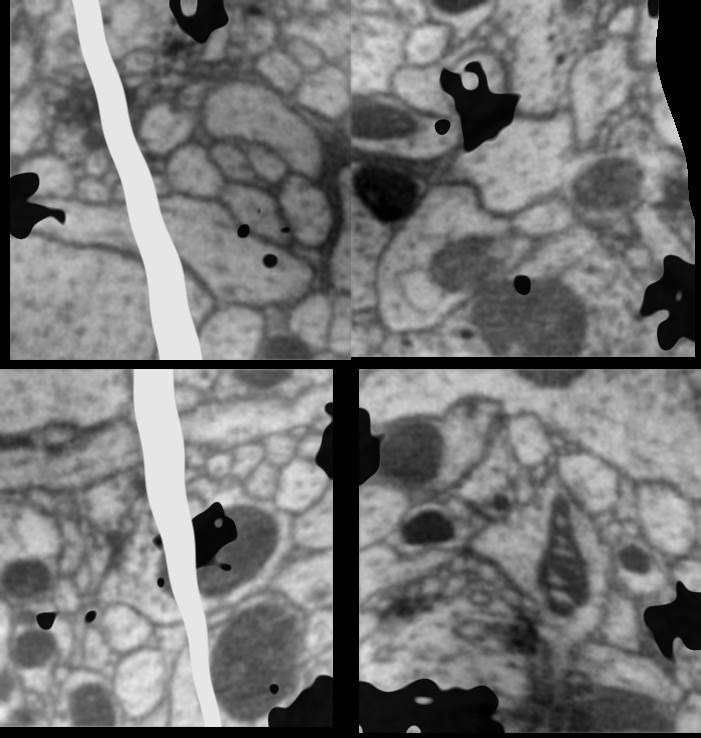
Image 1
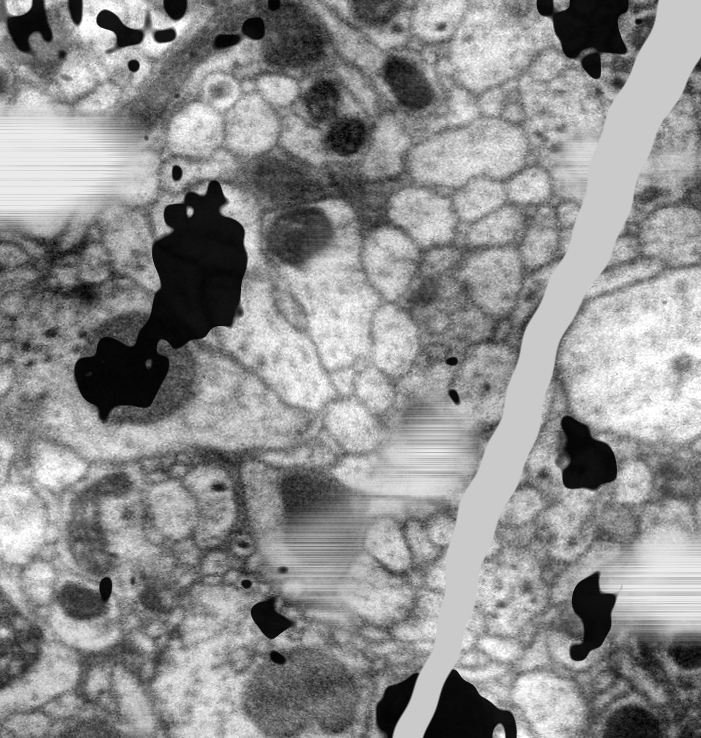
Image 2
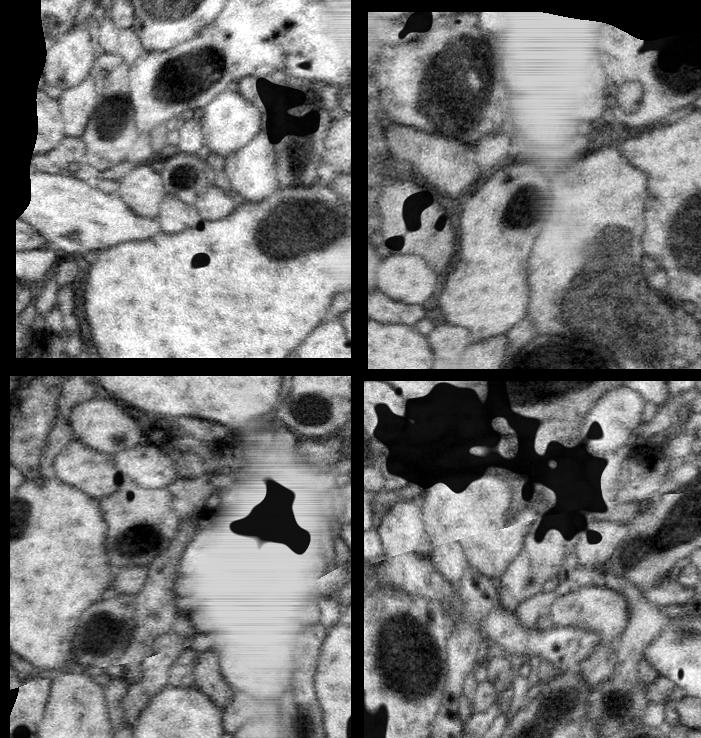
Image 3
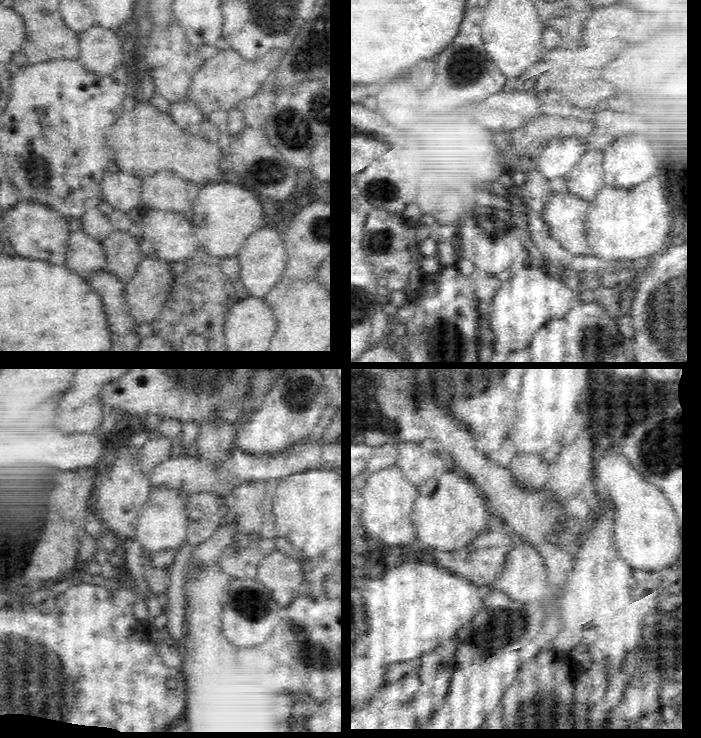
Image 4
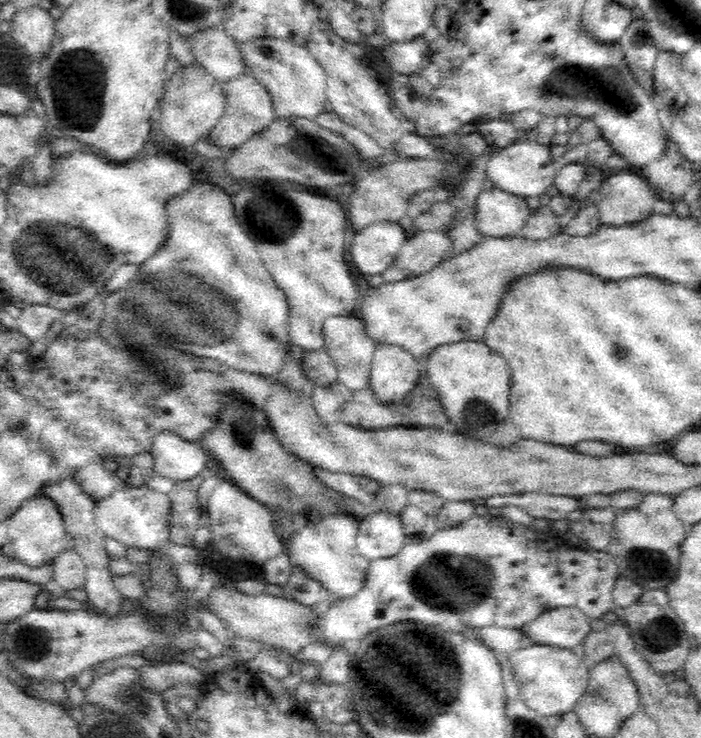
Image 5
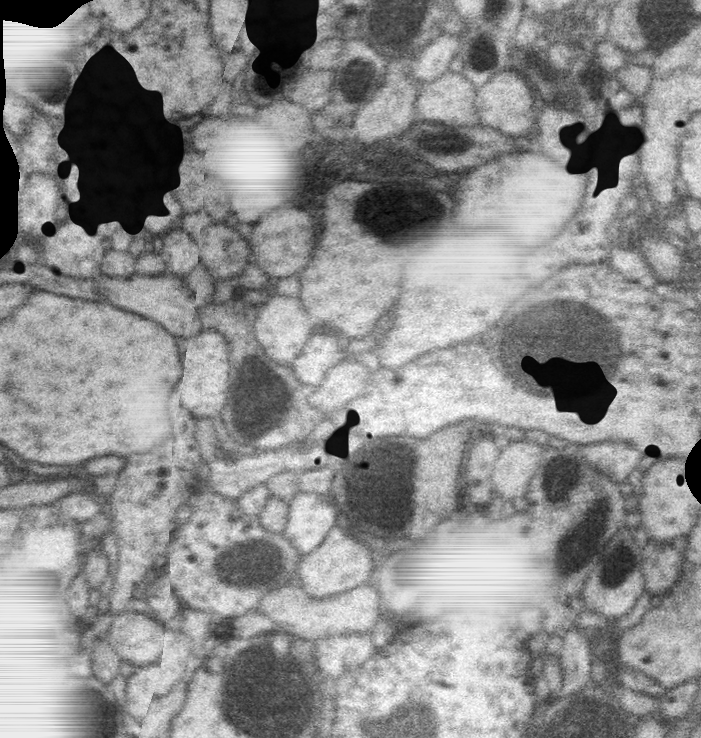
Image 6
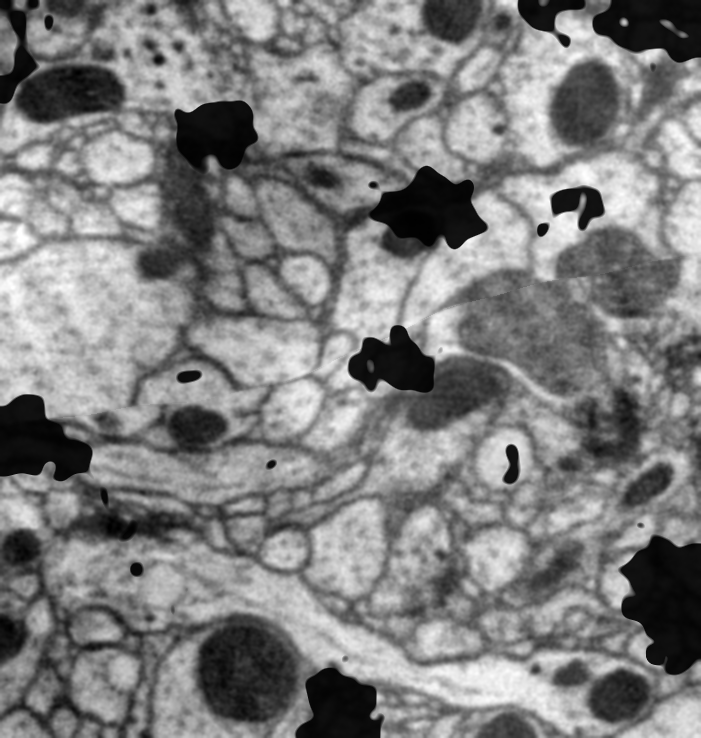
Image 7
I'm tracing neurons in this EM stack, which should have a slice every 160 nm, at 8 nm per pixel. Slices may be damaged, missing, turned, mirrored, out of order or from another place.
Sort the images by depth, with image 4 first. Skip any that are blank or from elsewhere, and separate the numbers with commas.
4, 2, 6, 1, 5, 7, 3

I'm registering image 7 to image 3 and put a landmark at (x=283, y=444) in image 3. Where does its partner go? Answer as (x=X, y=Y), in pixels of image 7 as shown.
(x=163, y=461)

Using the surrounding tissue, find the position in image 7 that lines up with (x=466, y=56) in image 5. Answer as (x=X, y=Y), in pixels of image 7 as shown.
(x=177, y=43)

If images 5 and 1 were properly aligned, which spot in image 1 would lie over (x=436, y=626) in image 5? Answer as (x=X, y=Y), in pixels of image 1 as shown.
(x=243, y=596)

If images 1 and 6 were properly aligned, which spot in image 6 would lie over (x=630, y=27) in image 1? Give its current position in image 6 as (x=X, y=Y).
(x=667, y=76)

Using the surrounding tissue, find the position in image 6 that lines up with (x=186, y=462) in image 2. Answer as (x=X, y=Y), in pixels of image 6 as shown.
(x=505, y=429)

